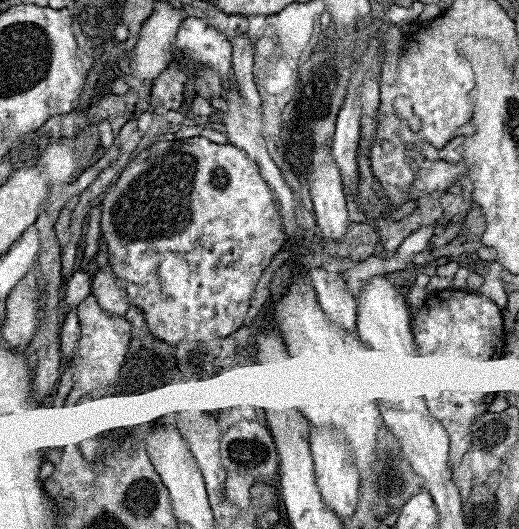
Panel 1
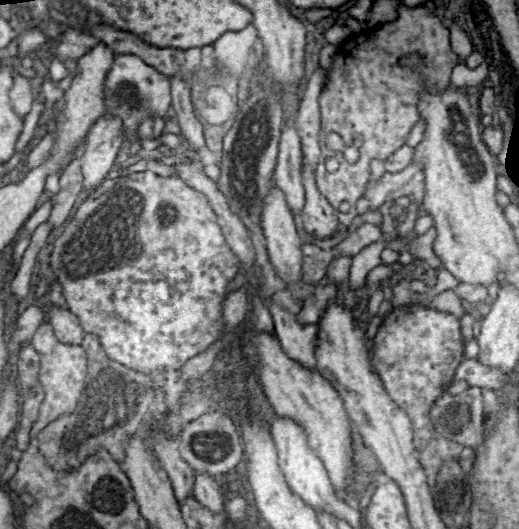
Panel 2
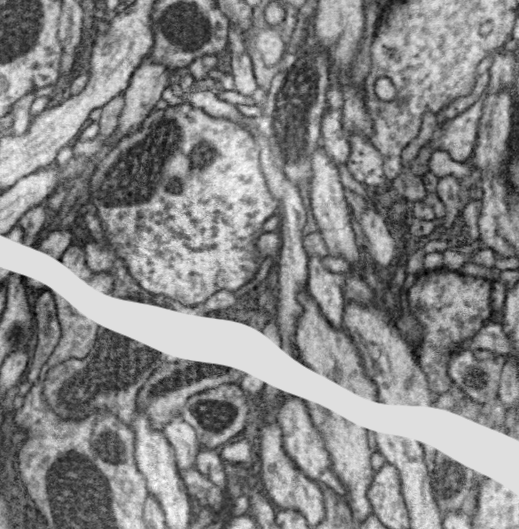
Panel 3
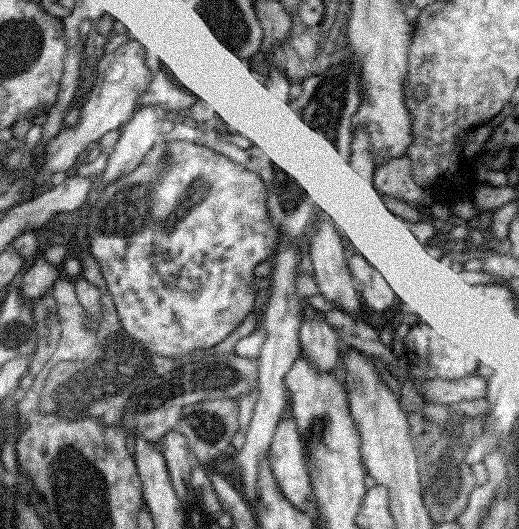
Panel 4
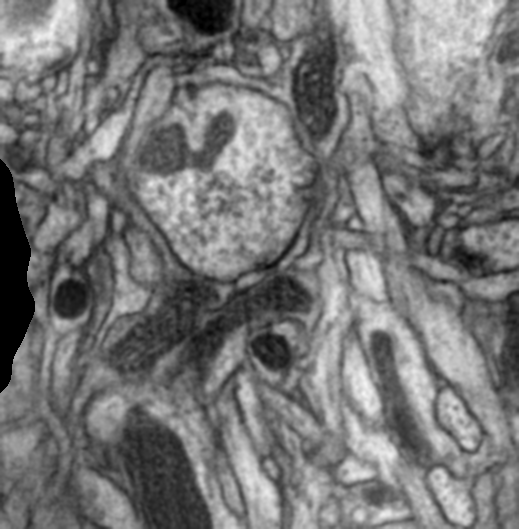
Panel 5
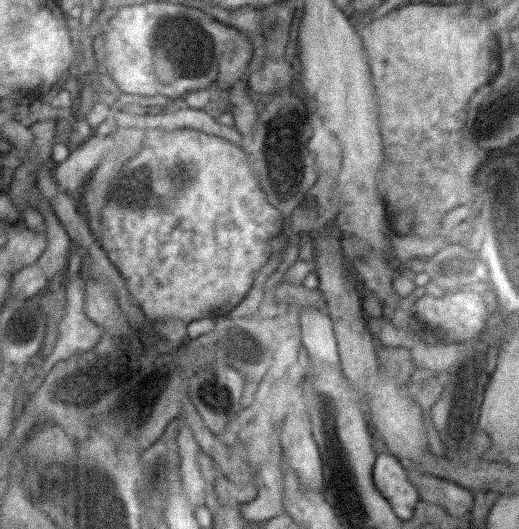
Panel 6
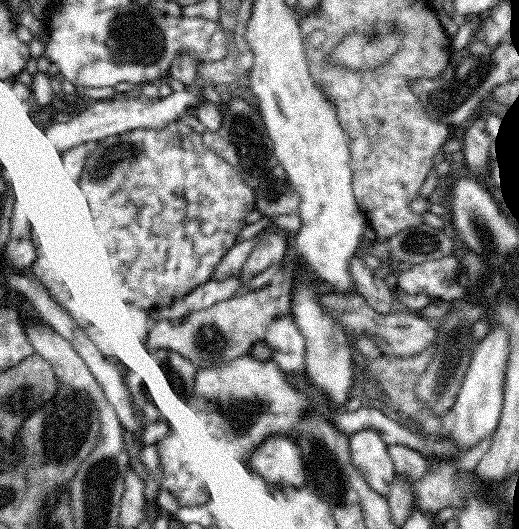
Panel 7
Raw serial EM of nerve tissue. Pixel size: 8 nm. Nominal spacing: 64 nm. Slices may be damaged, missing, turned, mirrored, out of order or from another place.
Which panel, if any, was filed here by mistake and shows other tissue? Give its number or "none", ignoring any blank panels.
none

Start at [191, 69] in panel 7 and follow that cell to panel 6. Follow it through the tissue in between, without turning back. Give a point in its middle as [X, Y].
[238, 53]

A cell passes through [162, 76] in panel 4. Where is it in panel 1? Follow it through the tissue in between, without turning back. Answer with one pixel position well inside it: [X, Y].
[198, 43]

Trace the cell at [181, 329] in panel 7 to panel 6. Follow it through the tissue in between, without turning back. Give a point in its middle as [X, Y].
[142, 415]

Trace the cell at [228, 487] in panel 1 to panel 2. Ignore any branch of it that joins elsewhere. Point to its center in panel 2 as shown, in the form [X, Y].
[207, 490]

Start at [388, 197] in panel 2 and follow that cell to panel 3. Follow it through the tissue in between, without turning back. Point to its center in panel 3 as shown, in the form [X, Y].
[460, 137]

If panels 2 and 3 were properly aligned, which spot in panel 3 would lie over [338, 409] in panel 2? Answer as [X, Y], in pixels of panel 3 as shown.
[358, 360]

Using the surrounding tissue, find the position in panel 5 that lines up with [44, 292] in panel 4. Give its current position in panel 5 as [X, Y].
[92, 248]

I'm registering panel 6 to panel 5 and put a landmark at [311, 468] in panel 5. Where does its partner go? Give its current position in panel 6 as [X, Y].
[244, 520]

